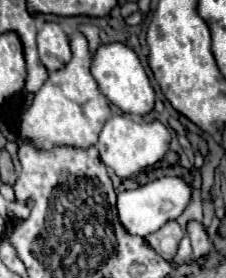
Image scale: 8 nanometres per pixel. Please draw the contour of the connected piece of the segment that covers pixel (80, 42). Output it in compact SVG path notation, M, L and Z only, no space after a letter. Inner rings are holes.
M75 32L69 36L69 46L73 54L71 60L63 68L49 72L47 82L35 92L31 106L21 114L17 144L31 140L39 148L53 148L57 144L87 148L97 142L103 124L109 120L109 100L99 92L97 82L89 72L91 52L87 48L87 38L81 32Z

